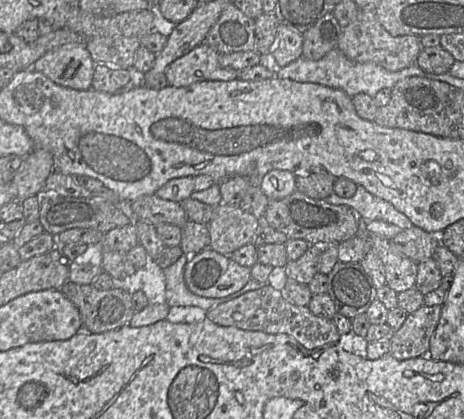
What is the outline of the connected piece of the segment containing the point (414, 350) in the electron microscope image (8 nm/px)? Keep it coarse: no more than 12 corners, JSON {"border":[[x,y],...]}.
{"border":[[441,305],[409,313],[390,337],[399,360],[427,356]]}

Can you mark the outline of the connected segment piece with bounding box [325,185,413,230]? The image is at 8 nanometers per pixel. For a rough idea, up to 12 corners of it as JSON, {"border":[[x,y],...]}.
{"border":[[361,185],[350,198],[325,200],[353,208],[365,221],[383,220],[402,230],[413,226],[405,214]]}

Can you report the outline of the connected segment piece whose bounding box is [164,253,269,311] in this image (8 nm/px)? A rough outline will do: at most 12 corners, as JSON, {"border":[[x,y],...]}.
{"border":[[184,253],[164,269],[170,307],[209,309],[257,290],[267,281],[250,281],[222,298],[198,296],[184,280],[185,266],[196,254]]}

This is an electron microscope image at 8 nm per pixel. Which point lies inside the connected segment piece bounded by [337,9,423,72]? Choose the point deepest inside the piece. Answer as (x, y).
(364, 40)

